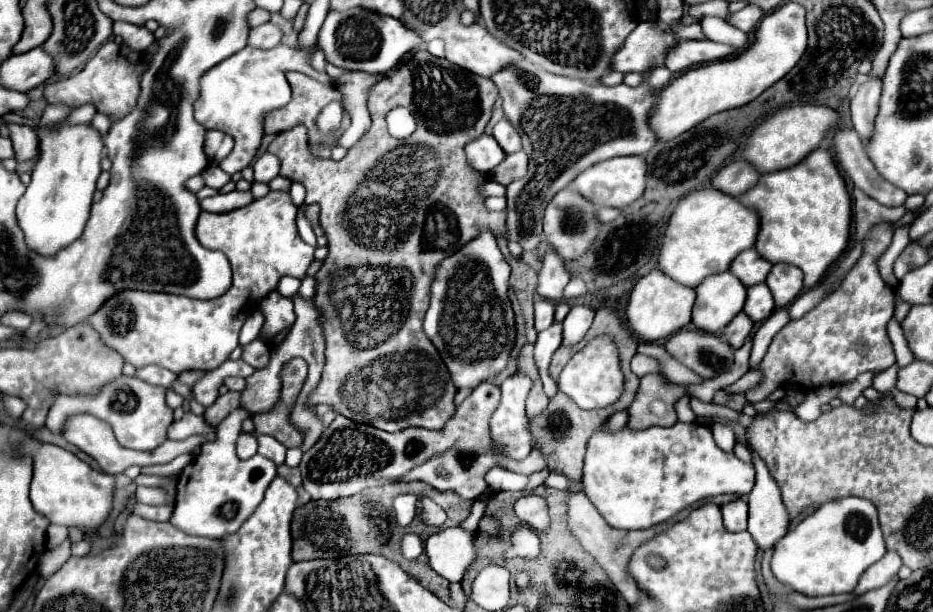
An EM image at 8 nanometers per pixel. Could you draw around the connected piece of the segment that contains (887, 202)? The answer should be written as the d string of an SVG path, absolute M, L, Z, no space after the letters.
M835 130L833 142L839 166L859 190L863 190L869 198L877 200L883 206L903 206L907 194L891 182L887 182L875 170L855 130Z

